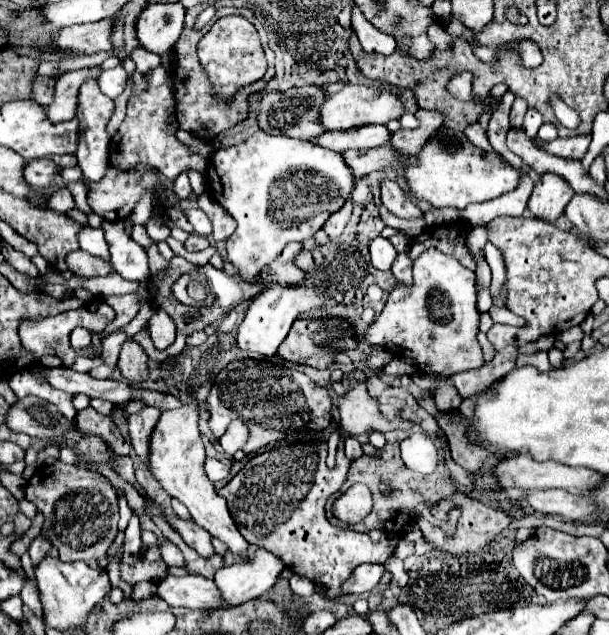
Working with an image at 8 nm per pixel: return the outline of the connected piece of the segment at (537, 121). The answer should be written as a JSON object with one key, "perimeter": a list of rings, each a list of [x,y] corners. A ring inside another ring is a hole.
{"perimeter":[[[527,109],[527,113],[525,113],[525,121],[523,121],[523,127],[525,127],[527,135],[535,139],[535,137],[537,137],[537,131],[539,131],[541,125],[543,125],[543,117],[541,117],[541,113],[535,111],[535,109]]]}

